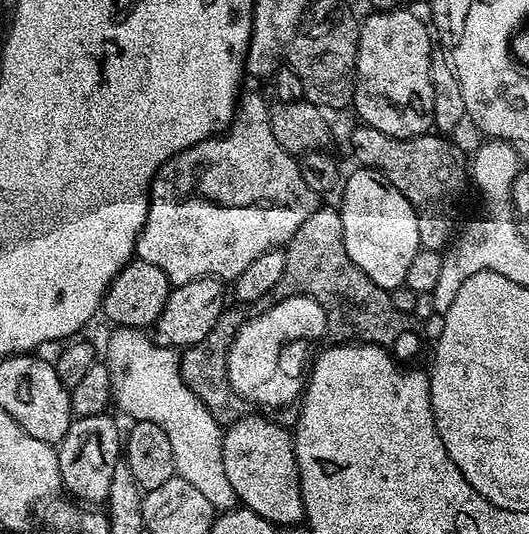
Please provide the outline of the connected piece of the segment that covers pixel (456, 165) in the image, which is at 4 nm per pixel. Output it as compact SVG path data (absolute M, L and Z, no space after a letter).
M361 123L349 137L349 145L360 164L367 169L379 171L411 203L421 218L419 239L422 248L442 252L457 237L461 221L461 207L471 187L469 159L454 140L428 133L419 137L392 137L375 131L375 127Z

